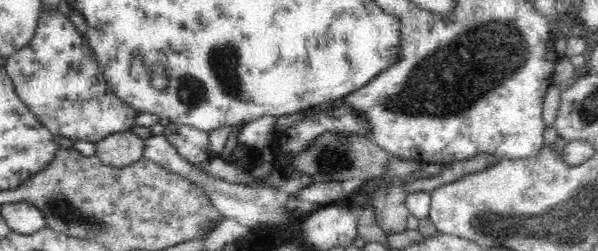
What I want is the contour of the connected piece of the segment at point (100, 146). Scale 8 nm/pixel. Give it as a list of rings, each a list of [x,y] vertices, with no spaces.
[[[131,131],[116,132],[96,144],[95,156],[104,165],[126,167],[142,160],[144,139],[132,135]]]

